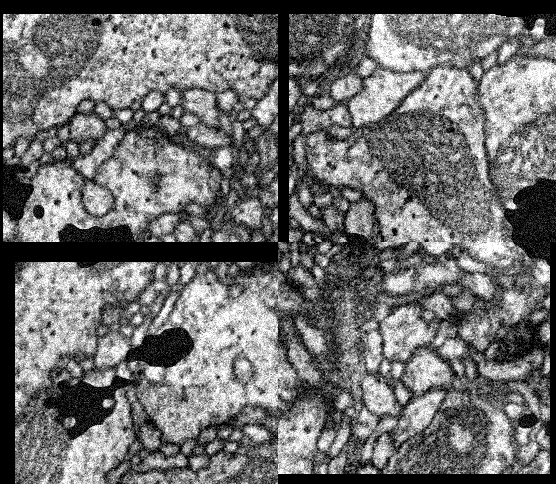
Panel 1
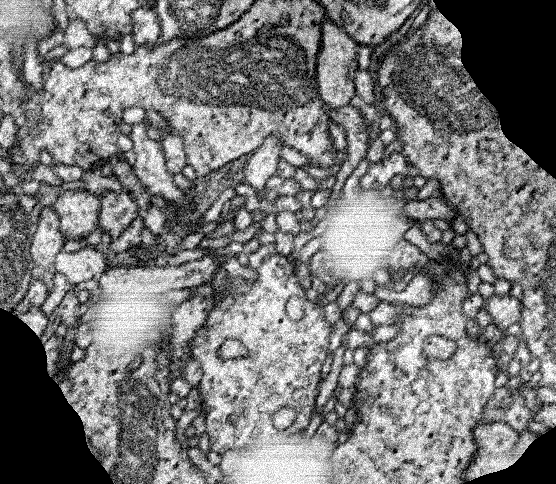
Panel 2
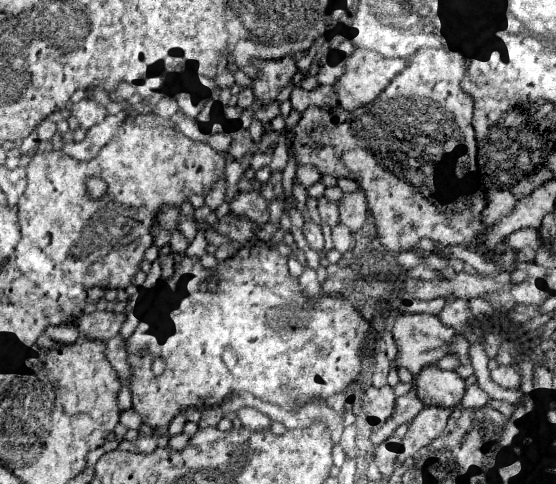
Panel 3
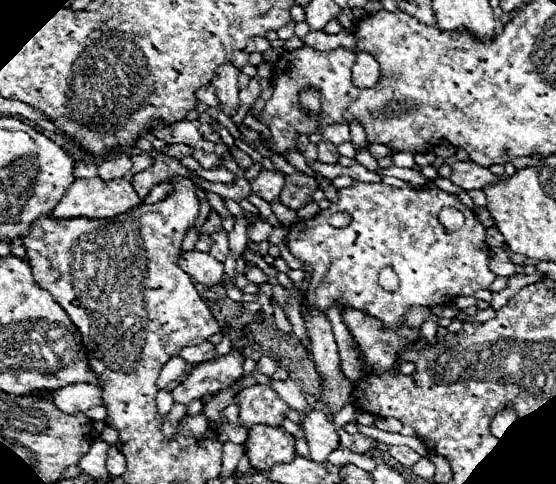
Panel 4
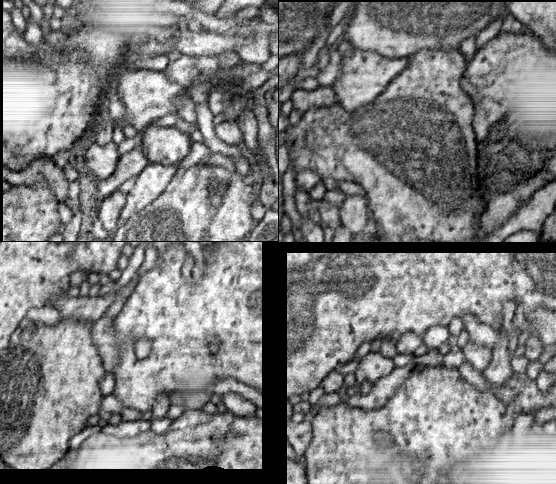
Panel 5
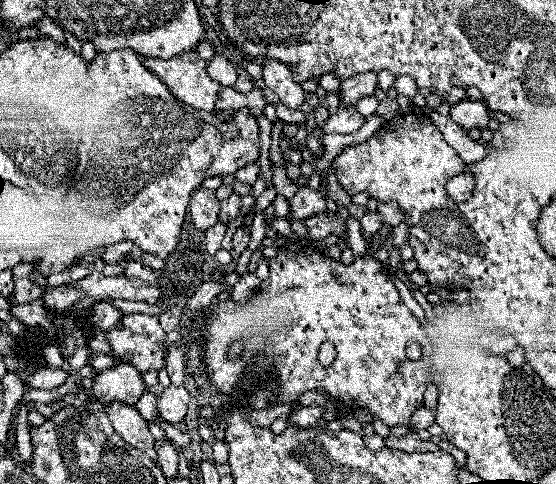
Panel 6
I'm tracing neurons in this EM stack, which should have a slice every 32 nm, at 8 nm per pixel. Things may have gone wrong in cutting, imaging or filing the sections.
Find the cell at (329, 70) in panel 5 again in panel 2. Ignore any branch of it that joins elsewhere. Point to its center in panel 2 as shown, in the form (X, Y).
(364, 84)

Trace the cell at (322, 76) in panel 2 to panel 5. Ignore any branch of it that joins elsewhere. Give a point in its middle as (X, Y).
(363, 76)

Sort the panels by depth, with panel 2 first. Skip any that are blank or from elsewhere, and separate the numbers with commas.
2, 4, 1, 6, 3, 5

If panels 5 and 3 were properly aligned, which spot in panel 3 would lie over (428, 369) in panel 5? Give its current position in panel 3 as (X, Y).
(141, 117)

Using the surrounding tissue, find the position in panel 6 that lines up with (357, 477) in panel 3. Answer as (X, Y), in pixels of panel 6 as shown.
(198, 477)

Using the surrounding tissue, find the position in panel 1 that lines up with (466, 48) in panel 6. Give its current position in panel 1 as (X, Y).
(91, 62)

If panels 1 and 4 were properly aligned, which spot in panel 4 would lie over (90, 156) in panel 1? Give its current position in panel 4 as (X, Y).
(338, 36)

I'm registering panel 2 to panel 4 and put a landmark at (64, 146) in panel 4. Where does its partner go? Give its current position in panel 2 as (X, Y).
(394, 40)

